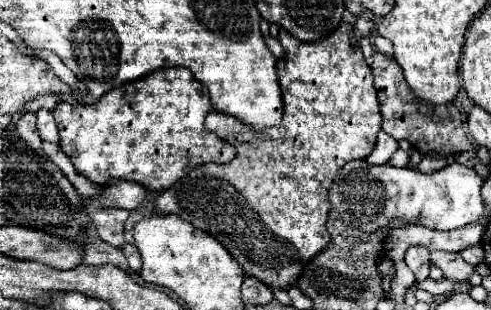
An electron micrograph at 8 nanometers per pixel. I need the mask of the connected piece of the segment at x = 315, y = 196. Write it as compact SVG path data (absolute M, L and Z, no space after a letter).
M342 22L330 36L308 44L280 28L278 40L284 46L284 56L278 60L276 68L284 102L282 122L256 132L242 120L212 110L206 116L206 128L222 140L234 144L234 160L228 164L194 166L154 204L160 214L178 214L196 228L212 234L228 248L228 252L232 252L248 276L256 276L272 288L294 286L294 276L302 272L302 264L314 256L314 252L326 248L330 240L326 232L330 212L326 204L326 188L330 188L330 180L334 180L334 170L336 166L342 168L352 158L366 158L374 148L374 140L380 130L382 116L378 110L374 76L370 66L364 62L360 46L350 44L350 36L352 26L346 22Z

